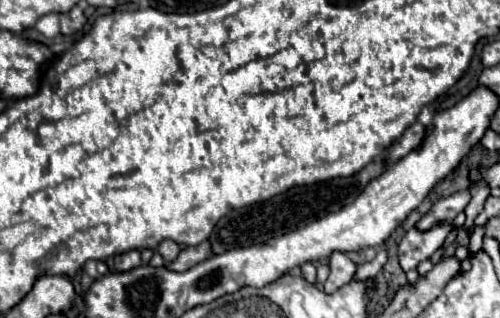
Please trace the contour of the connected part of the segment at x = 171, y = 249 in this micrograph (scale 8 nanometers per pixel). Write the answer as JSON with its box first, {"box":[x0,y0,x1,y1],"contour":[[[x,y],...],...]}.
{"box":[157,240,179,262],"contour":[[[163,240],[163,242],[157,246],[157,252],[163,256],[165,262],[171,262],[173,258],[177,258],[179,246],[177,246],[177,242],[173,242],[173,240]]]}

